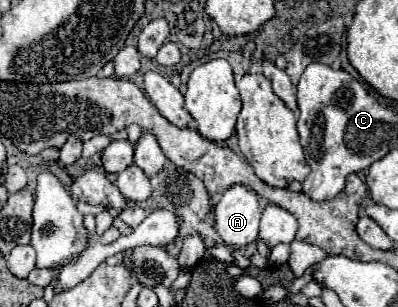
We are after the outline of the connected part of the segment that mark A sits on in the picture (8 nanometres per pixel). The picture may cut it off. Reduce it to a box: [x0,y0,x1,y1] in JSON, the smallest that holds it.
[216,185,260,249]

